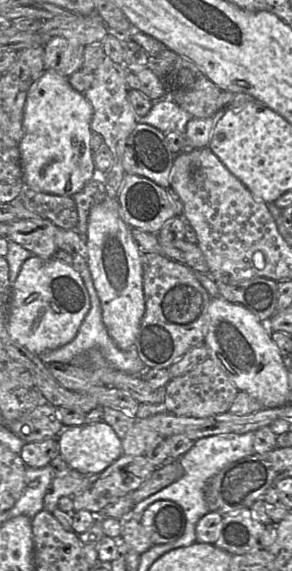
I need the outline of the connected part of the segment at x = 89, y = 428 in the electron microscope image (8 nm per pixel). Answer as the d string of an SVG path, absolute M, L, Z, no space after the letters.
M104 421L65 427L57 439L60 455L83 475L98 474L123 455L122 440Z

